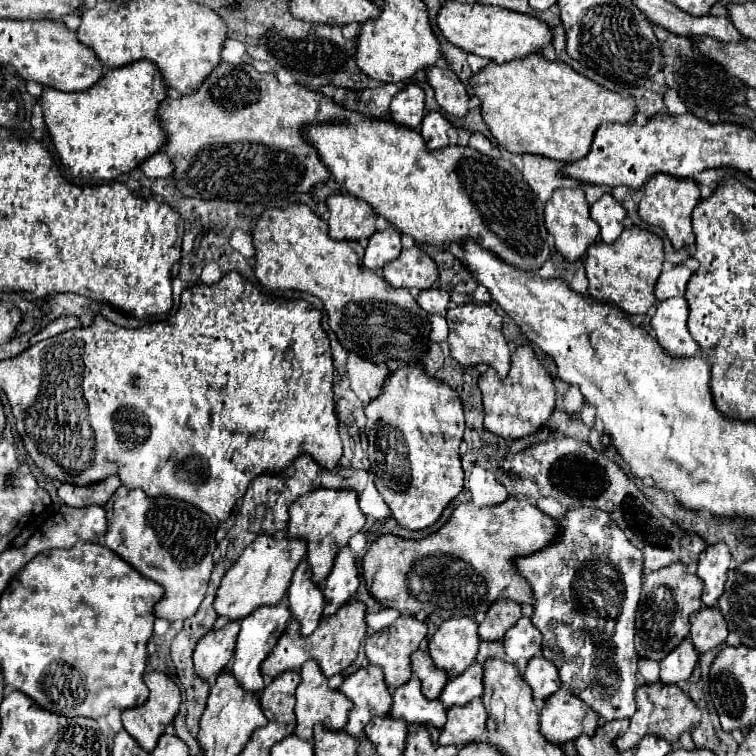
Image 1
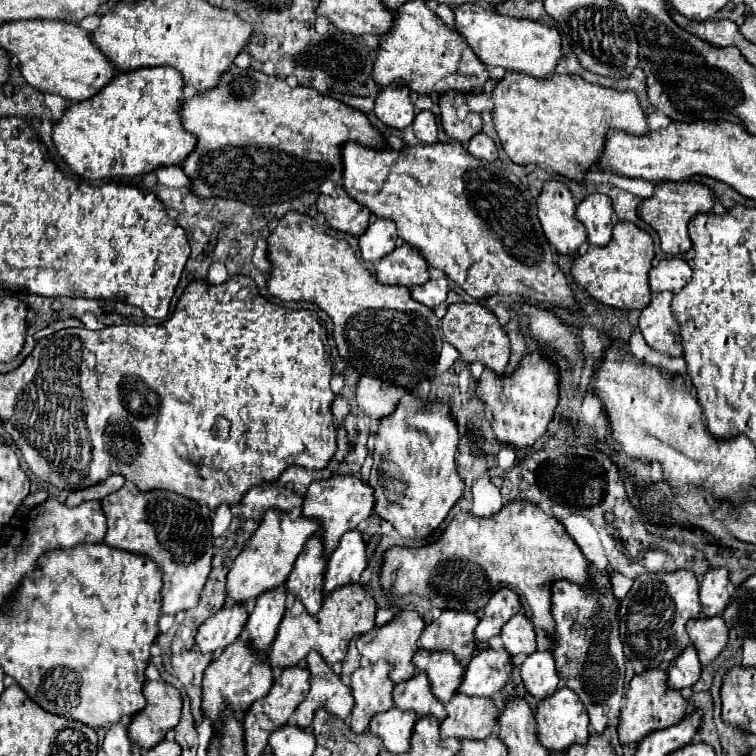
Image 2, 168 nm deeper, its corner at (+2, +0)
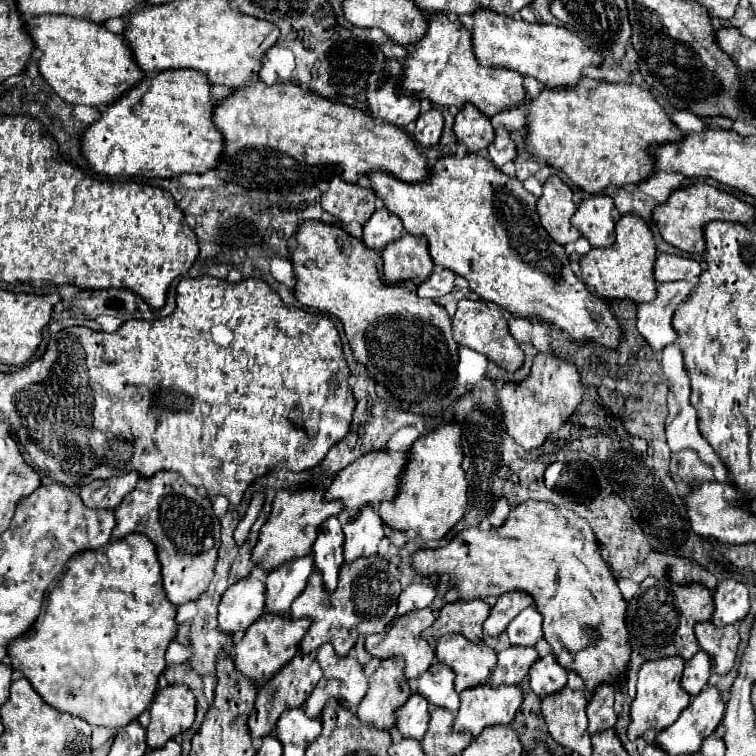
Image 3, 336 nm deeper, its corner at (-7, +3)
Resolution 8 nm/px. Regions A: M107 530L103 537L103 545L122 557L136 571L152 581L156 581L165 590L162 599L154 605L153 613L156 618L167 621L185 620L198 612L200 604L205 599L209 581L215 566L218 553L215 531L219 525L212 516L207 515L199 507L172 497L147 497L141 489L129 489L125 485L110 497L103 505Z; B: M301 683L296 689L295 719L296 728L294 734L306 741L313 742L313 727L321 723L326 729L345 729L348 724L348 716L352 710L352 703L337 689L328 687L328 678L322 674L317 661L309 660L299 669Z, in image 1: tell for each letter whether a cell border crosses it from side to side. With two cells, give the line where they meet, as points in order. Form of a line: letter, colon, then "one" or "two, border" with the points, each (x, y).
A: one
B: one

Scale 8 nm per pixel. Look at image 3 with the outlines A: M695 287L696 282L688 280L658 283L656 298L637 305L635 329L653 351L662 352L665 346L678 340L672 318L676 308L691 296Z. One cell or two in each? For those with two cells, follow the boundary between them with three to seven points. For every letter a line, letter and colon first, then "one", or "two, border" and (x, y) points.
A: one

